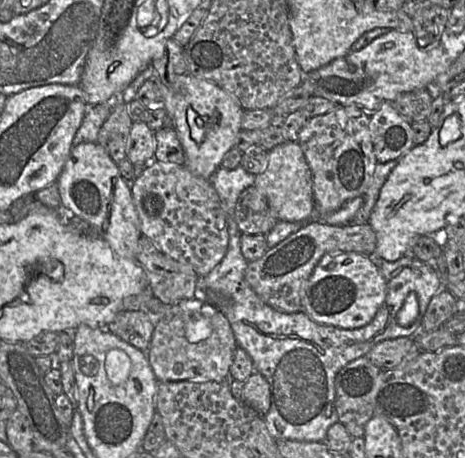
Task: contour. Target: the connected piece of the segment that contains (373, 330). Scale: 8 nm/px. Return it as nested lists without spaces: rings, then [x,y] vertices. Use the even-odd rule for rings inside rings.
[[[239,165],[235,169],[220,167],[209,179],[218,192],[227,213],[229,244],[222,261],[201,279],[200,295],[219,306],[220,311],[226,316],[232,327],[238,346],[243,348],[252,359],[254,372],[263,375],[270,385],[271,407],[268,413],[263,416],[269,434],[276,440],[323,442],[326,441],[328,429],[338,422],[335,405],[335,378],[339,371],[353,360],[366,356],[377,343],[383,340],[415,336],[419,332],[422,318],[430,300],[439,291],[444,290],[441,290],[441,281],[436,271],[415,256],[405,255],[397,261],[390,262],[379,257],[374,252],[368,257],[379,267],[384,275],[387,284],[387,295],[375,317],[365,326],[354,329],[343,329],[317,323],[303,311],[286,313],[274,309],[266,304],[245,280],[248,261],[242,253],[242,232],[236,221],[237,200],[246,188],[254,185],[255,179],[256,175],[245,170],[242,165]],[[410,292],[417,294],[419,315],[411,325],[402,326],[397,321],[397,315]]]

